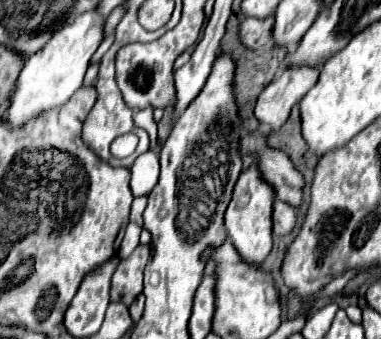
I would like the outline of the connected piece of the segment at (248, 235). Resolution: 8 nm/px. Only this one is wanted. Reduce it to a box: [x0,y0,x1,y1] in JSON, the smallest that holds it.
[225,165,273,267]

